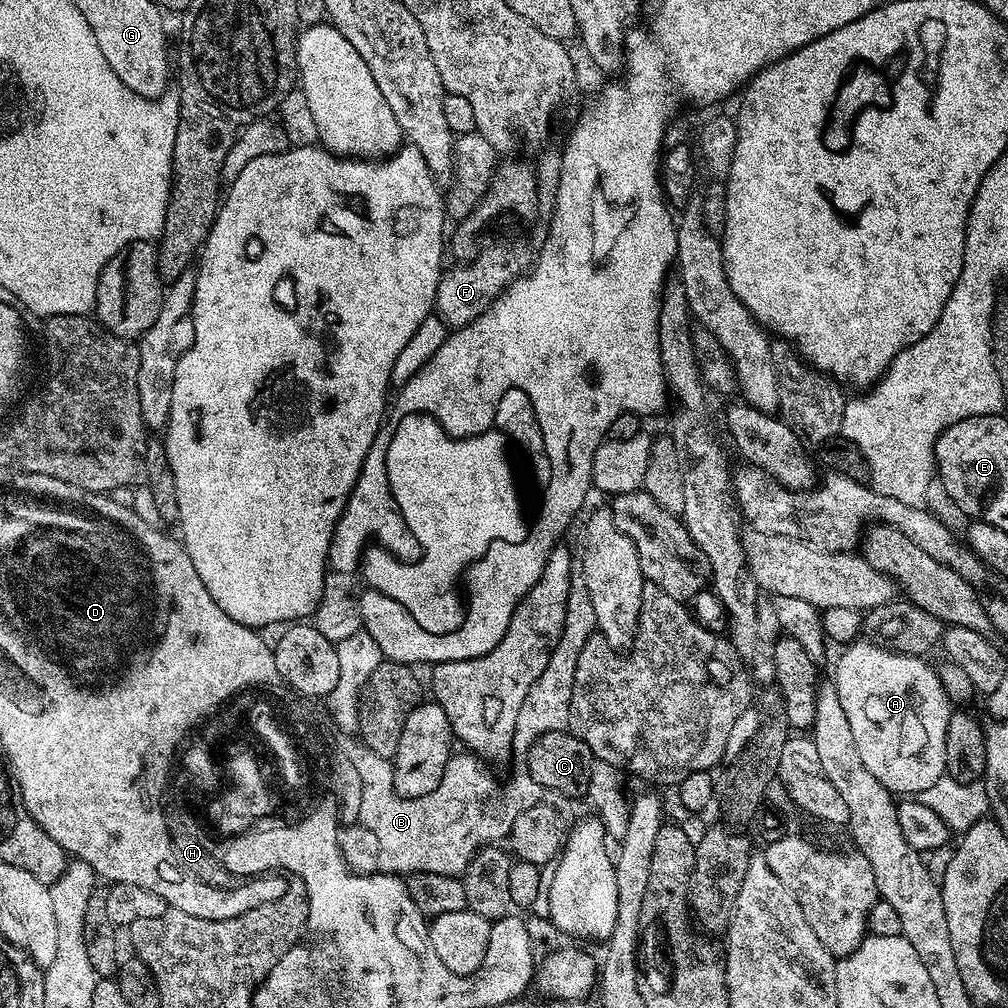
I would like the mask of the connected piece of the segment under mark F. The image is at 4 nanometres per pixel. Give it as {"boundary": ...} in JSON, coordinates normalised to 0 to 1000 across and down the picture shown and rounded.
{"boundary":[[[529,225],[530,228],[525,234],[516,234],[513,238],[500,238],[497,242],[486,243],[485,246],[484,243],[477,245],[469,258],[453,261],[448,264],[452,266],[445,265],[438,273],[431,306],[445,326],[460,325],[473,317],[495,294],[500,293],[500,289],[515,274],[524,269],[526,259],[535,251],[536,245],[544,235],[543,225],[534,225]]]}

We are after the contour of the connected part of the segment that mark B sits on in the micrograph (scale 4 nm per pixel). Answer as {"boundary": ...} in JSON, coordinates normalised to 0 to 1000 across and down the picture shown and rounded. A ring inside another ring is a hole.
{"boundary":[[[452,748],[443,760],[448,762],[448,782],[438,774],[433,784],[413,793],[385,786],[381,782],[381,770],[361,766],[359,778],[365,778],[365,794],[373,794],[373,798],[361,798],[359,794],[355,815],[372,828],[376,841],[375,863],[382,868],[419,865],[457,870],[477,841],[501,834],[514,809],[529,805],[542,790],[541,783],[520,766],[511,772],[510,780],[499,782],[494,778],[480,778],[480,770],[487,765],[476,767],[470,758],[456,766],[452,762]],[[456,778],[464,778],[464,782],[456,782]],[[444,786],[464,786],[464,790],[472,786],[472,790],[480,790],[480,798],[444,798]]]}

